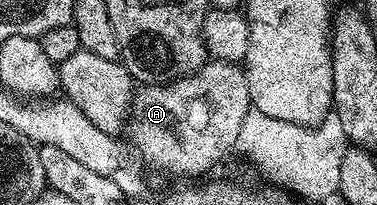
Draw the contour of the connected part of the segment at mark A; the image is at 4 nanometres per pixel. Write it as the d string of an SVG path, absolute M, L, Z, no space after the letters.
M211 60L188 77L164 85L142 85L130 98L128 141L142 152L141 160L146 160L156 172L198 177L221 157L232 153L240 135L240 123L244 123L244 115L251 108L243 66Z

